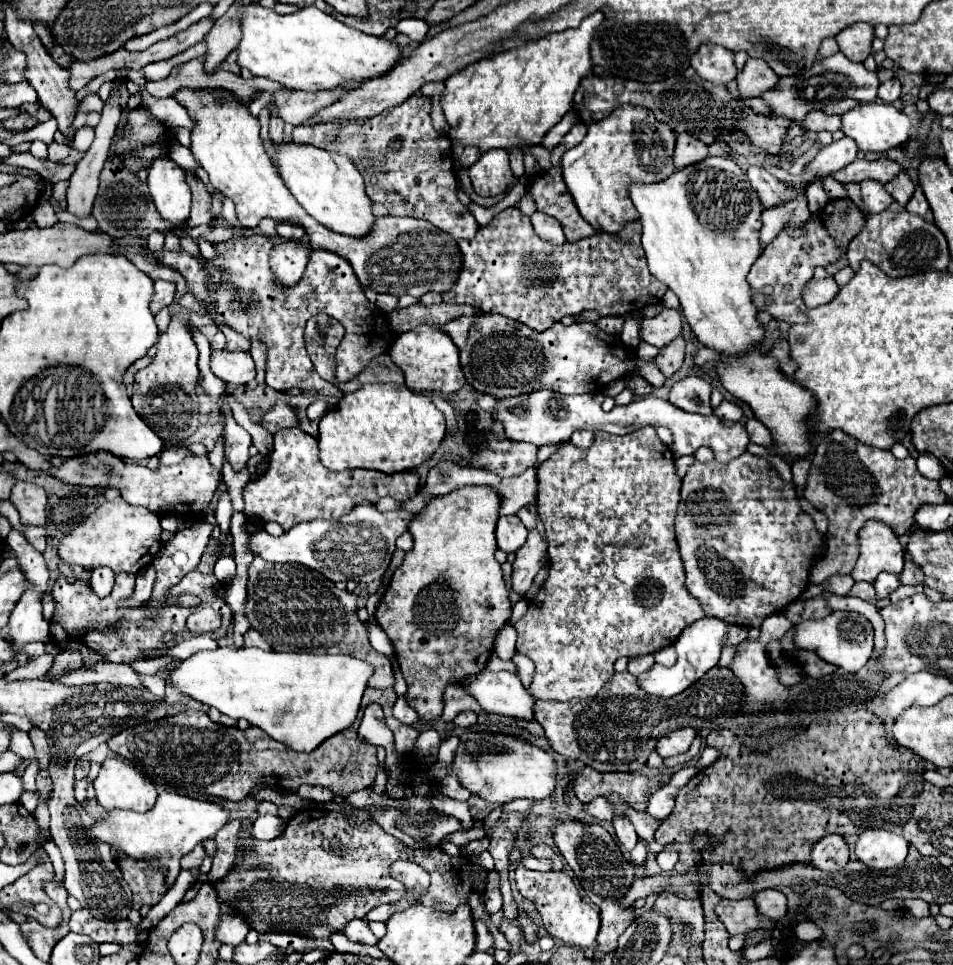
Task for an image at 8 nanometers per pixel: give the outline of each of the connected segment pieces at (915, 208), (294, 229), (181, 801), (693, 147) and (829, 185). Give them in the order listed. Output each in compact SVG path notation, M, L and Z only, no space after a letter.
M916 187L916 191L914 191L912 199L908 201L906 209L908 209L910 213L914 213L914 215L918 215L918 217L922 217L922 219L924 219L924 221L928 221L928 223L932 223L932 221L934 221L934 219L932 219L932 211L930 211L930 207L928 207L928 201L924 199L924 193L922 193L922 189L920 189L920 187Z
M278 223L276 229L278 229L278 235L280 235L282 239L302 241L302 237L304 237L304 229L298 227L298 225L292 225L292 223Z
M162 791L150 811L108 811L106 817L94 819L94 823L88 827L88 833L94 841L110 845L112 851L122 851L128 857L144 863L166 865L170 871L168 885L174 885L174 879L180 873L180 859L190 853L198 843L212 839L226 821L228 811L218 803L198 801L178 793Z
M680 133L676 139L676 151L674 151L674 165L684 167L690 163L698 163L700 159L708 157L708 145L700 139L692 137L690 133Z
M826 177L826 179L824 179L824 191L826 191L826 195L828 195L830 199L838 199L840 195L846 195L844 187L842 187L834 177Z

